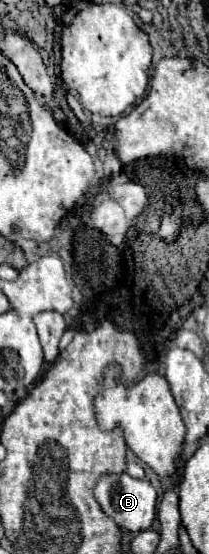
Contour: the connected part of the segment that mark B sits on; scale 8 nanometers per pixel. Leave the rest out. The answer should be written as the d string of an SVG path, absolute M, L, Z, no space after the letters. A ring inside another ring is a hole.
M127 473L101 477L95 487L95 497L97 497L99 505L103 507L103 511L109 517L113 517L121 529L127 529L131 533L151 529L151 525L157 517L157 491L153 489L153 485L147 481L141 481L141 479L133 479Z

